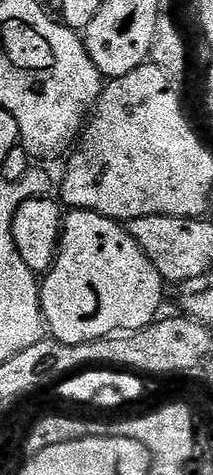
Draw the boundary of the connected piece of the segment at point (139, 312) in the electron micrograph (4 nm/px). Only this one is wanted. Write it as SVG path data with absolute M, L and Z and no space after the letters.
M72 209L63 218L59 254L39 286L40 305L46 328L54 340L66 345L84 345L90 341L102 341L116 331L134 331L151 324L160 316L163 288L165 282L162 275L155 270L153 263L120 222L93 211Z

